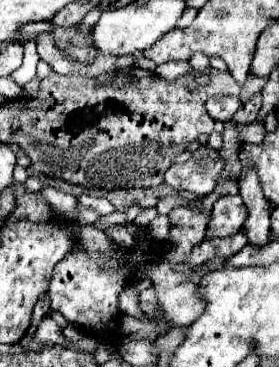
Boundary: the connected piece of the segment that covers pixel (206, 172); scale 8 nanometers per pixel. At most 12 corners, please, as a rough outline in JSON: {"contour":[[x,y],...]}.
{"contour":[[211,147],[171,165],[165,183],[209,195],[225,167]]}

